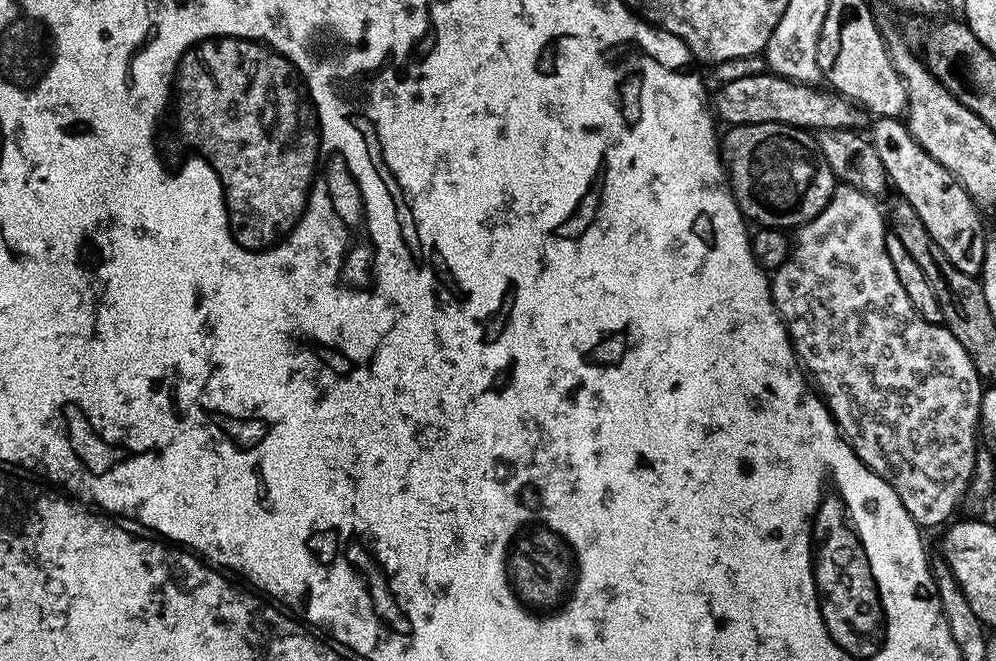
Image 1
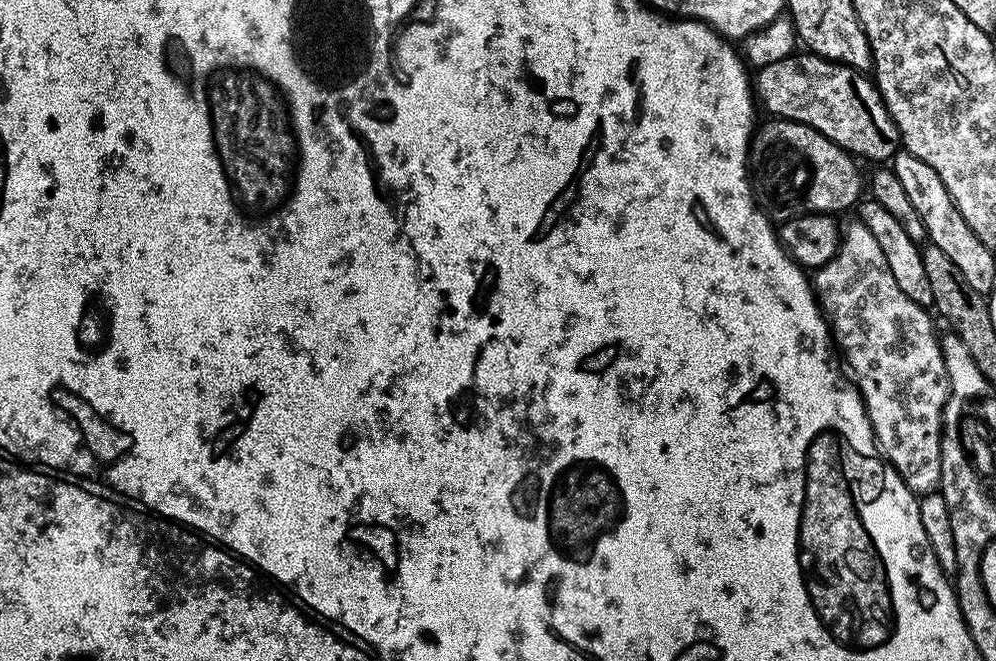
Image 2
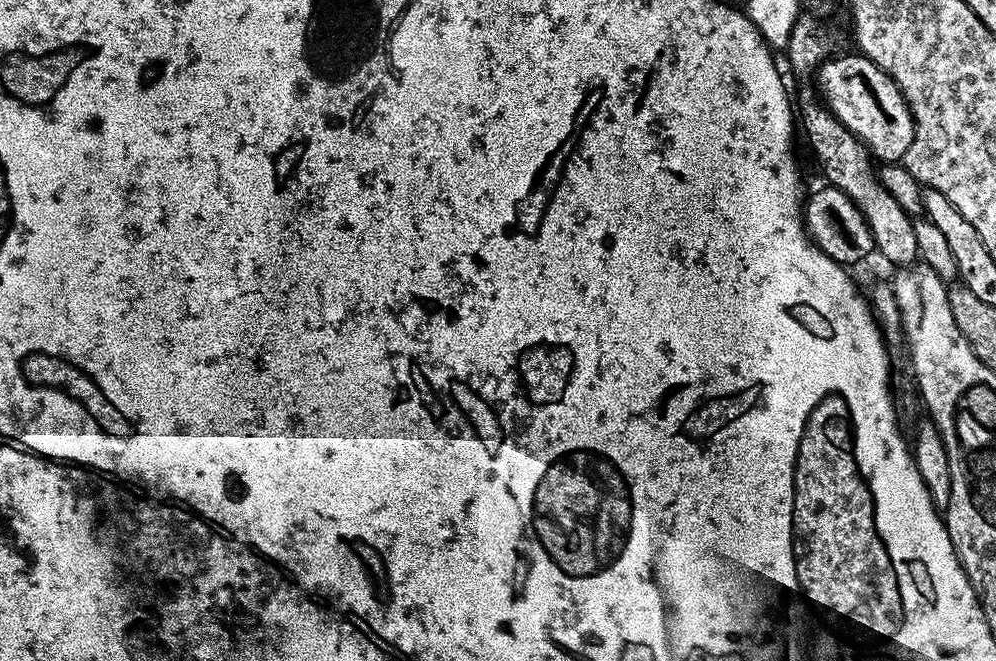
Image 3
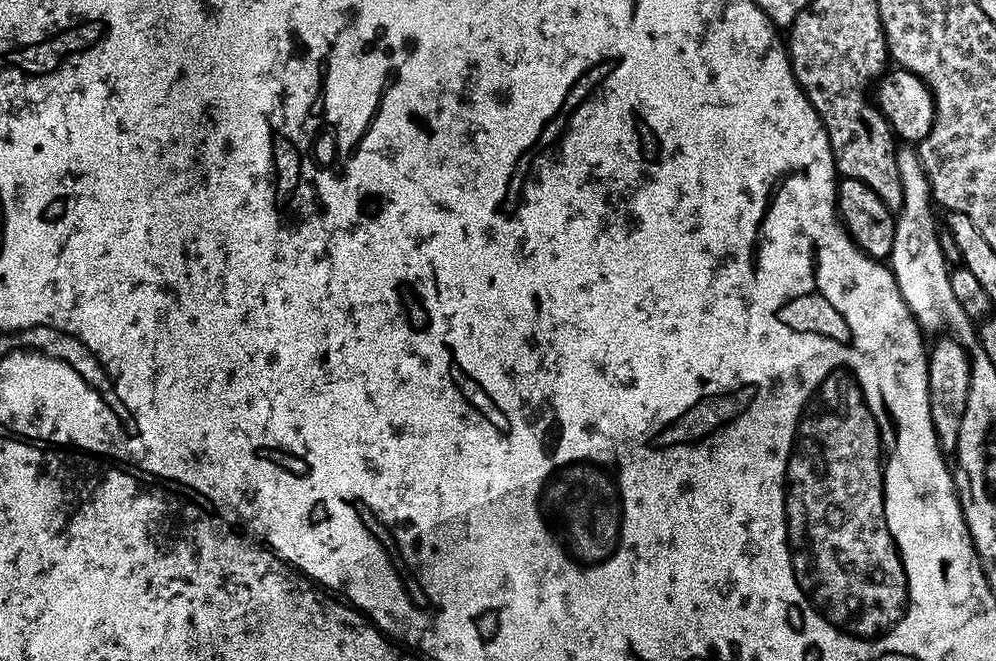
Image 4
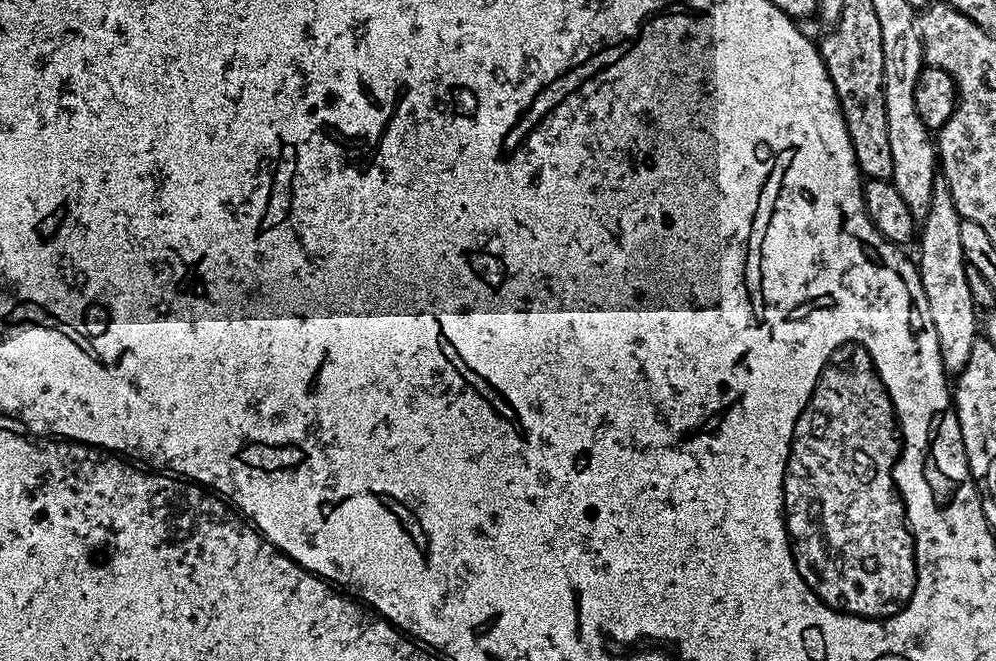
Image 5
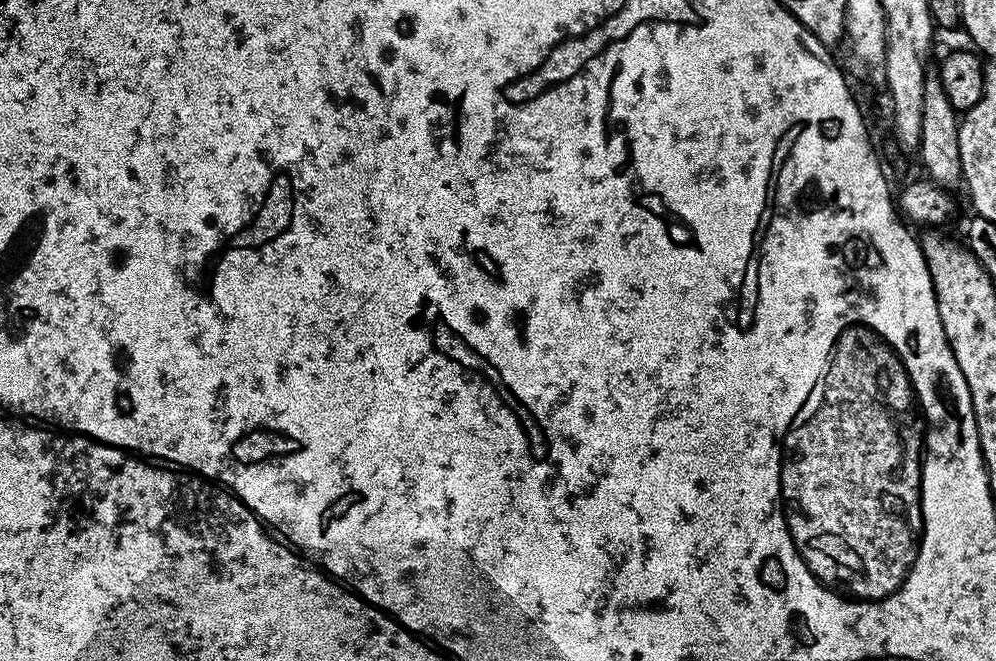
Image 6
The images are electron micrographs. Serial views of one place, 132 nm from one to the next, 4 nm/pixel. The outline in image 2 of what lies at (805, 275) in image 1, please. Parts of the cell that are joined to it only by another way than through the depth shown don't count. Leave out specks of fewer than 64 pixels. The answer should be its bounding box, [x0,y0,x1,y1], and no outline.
[810,222,949,494]

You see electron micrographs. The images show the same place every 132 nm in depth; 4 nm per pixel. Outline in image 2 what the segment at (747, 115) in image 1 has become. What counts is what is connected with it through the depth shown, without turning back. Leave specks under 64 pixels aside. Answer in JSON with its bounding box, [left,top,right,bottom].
[754,50,901,162]

